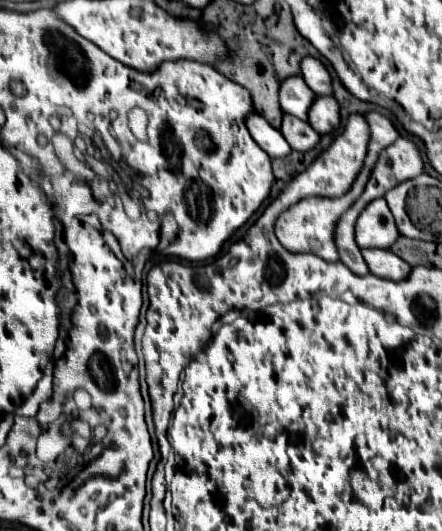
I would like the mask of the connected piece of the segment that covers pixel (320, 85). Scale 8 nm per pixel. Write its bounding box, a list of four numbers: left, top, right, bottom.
[301,58,333,96]

